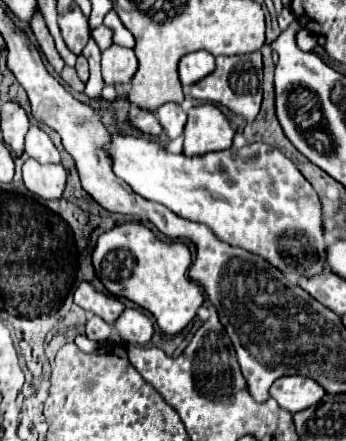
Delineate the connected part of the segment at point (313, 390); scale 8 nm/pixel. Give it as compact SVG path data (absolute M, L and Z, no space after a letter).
M283 376L277 378L271 388L269 388L271 398L275 398L279 402L281 408L289 410L291 414L305 410L309 406L313 406L315 402L319 402L325 396L325 390L307 376Z

